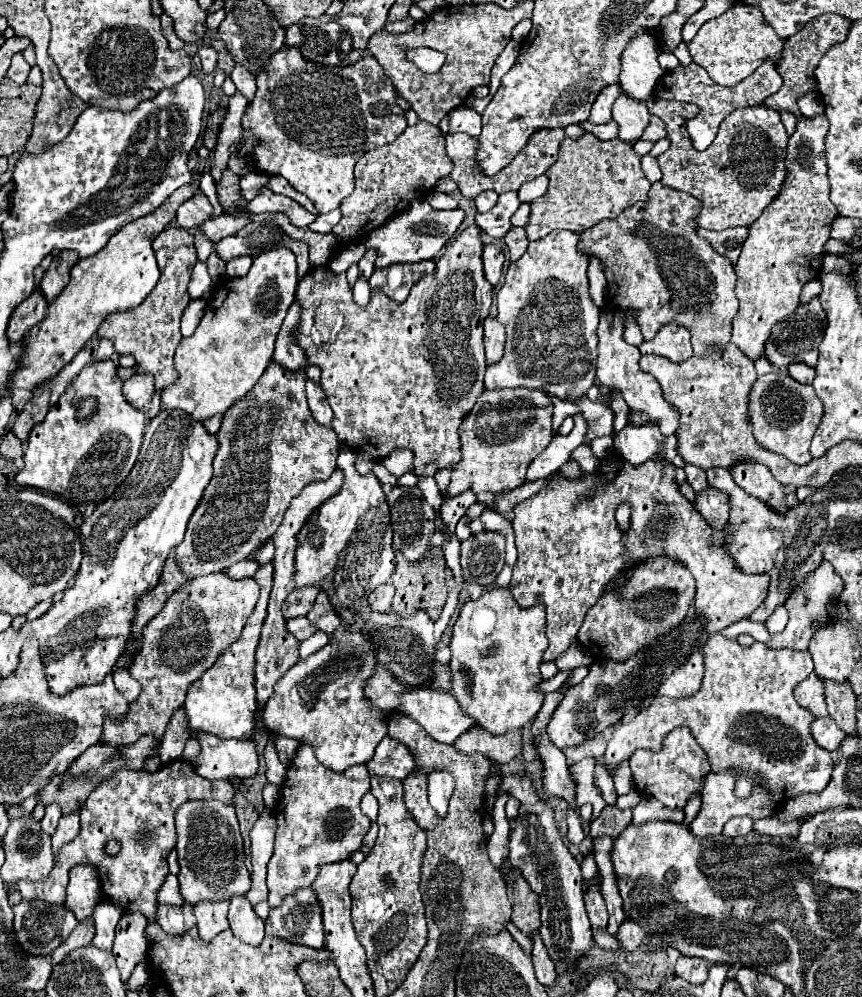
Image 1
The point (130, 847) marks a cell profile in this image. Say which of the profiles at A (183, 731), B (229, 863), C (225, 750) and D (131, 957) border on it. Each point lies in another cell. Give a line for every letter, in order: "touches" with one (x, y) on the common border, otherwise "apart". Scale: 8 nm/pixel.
A: touches (172, 761)
B: touches (188, 801)
C: touches (209, 779)
D: touches (138, 912)

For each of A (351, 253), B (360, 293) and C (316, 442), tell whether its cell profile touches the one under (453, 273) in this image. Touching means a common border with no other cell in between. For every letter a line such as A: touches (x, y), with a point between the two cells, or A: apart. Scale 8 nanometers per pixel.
A: touches (333, 270)
B: touches (355, 300)
C: touches (295, 333)

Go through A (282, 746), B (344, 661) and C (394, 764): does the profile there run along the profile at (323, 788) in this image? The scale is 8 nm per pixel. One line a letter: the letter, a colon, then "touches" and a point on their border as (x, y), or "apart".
A: touches (294, 755)
B: touches (324, 765)
C: touches (368, 771)

